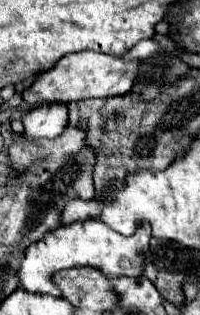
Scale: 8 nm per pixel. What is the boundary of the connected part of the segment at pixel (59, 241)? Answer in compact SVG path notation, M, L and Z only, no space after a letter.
M86 219L78 223L68 223L62 227L56 227L54 231L48 231L38 243L32 243L26 249L22 267L18 271L18 277L22 281L22 287L30 293L48 293L48 295L60 295L56 293L56 285L52 281L52 275L60 269L70 267L98 267L106 277L140 277L142 265L144 265L144 253L148 249L150 241L150 225L142 223L142 227L136 227L136 231L130 237L124 237L104 223L96 219Z

